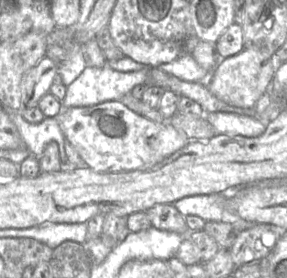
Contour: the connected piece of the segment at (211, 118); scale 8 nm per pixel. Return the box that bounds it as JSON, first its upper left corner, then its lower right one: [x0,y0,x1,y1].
[204,112,268,137]

